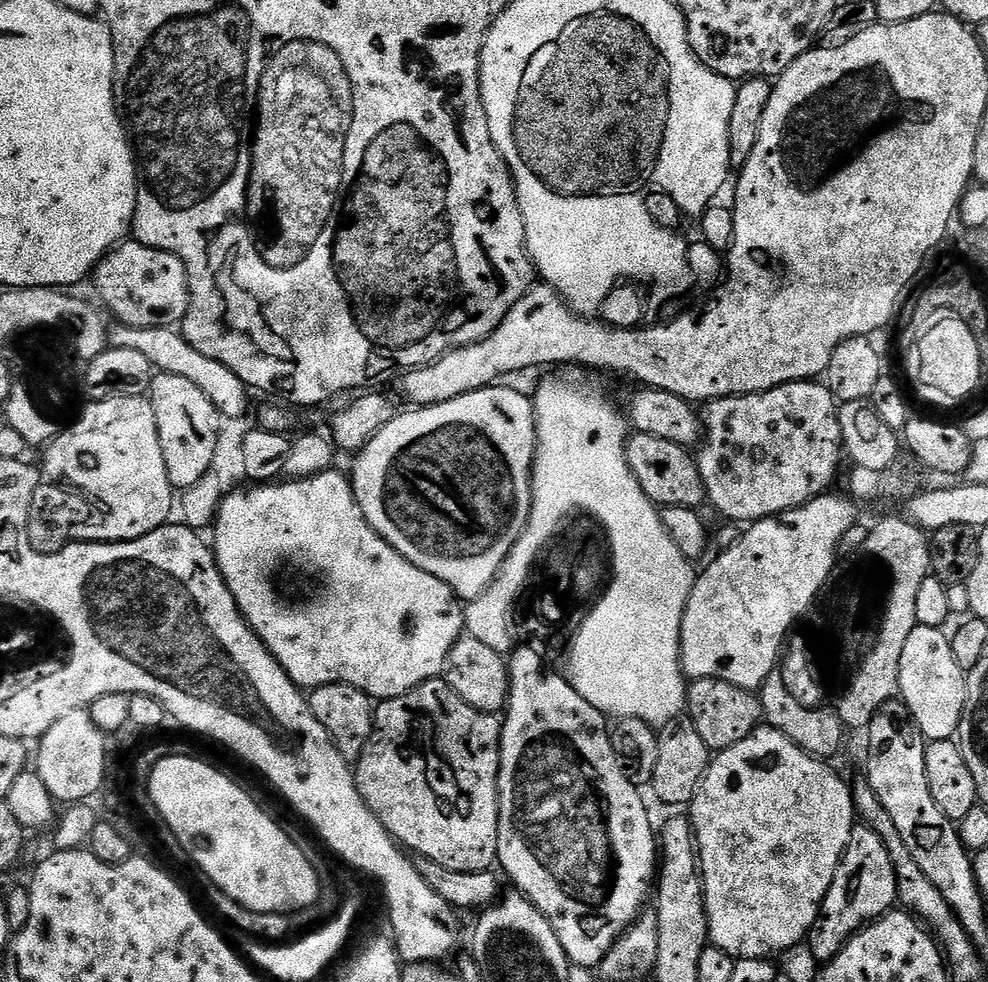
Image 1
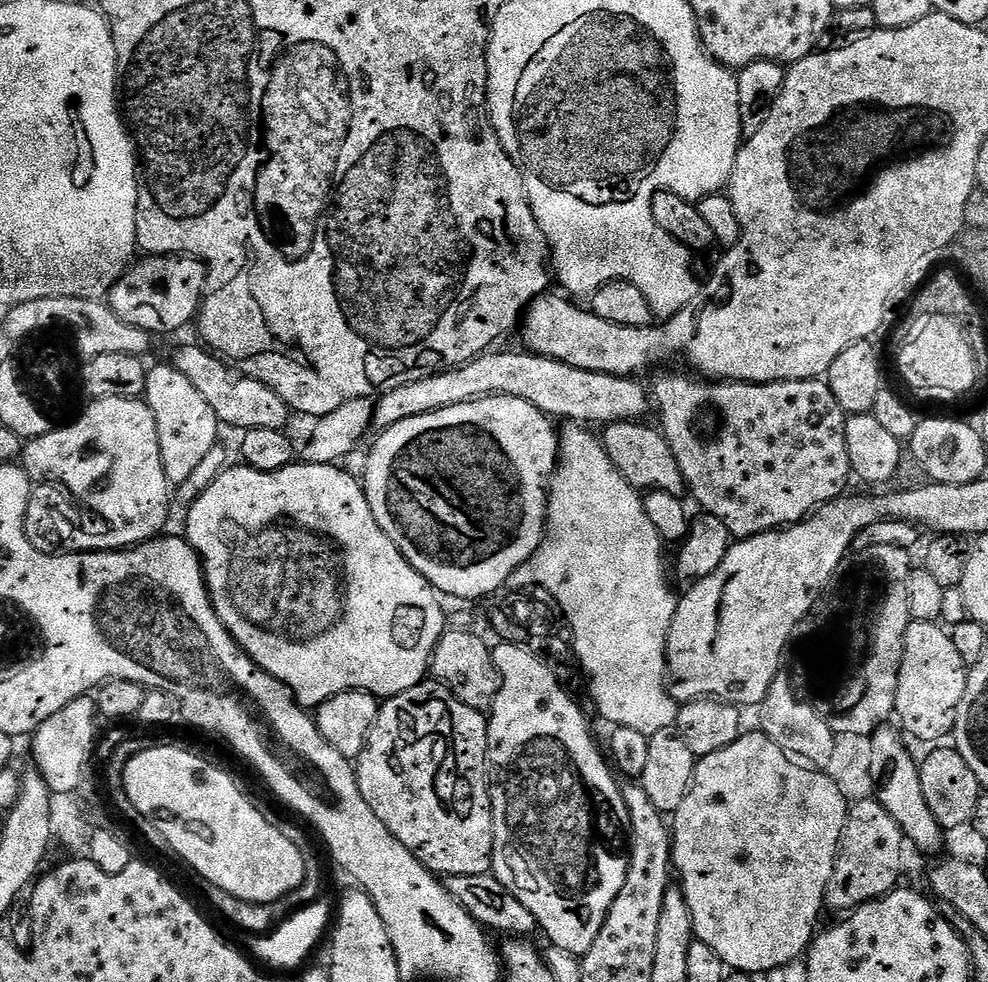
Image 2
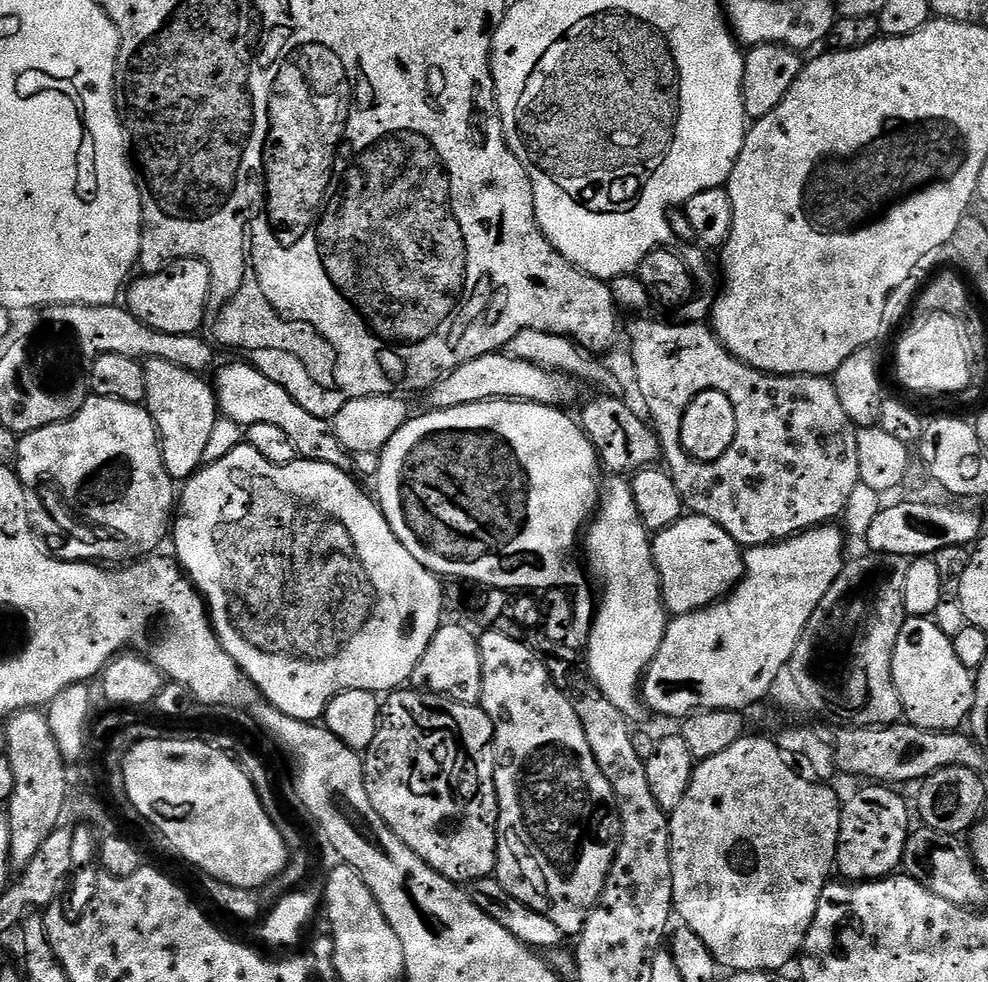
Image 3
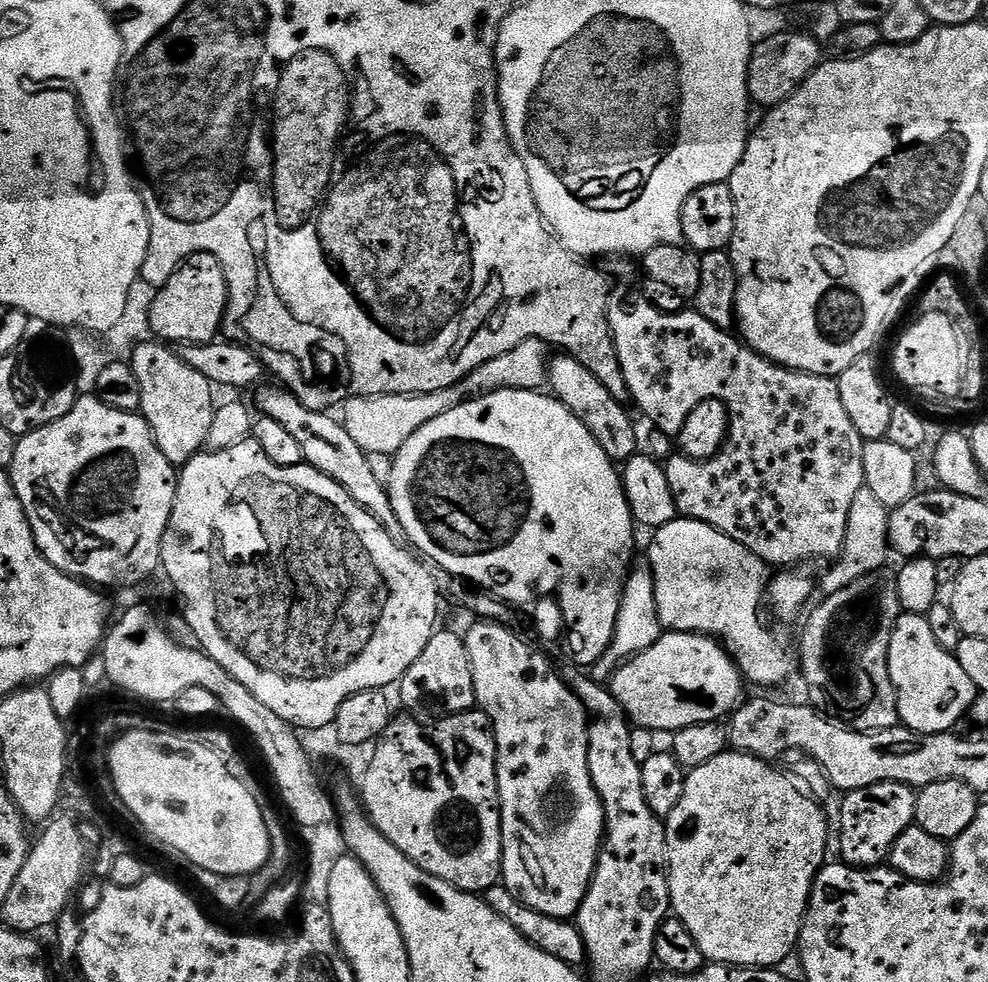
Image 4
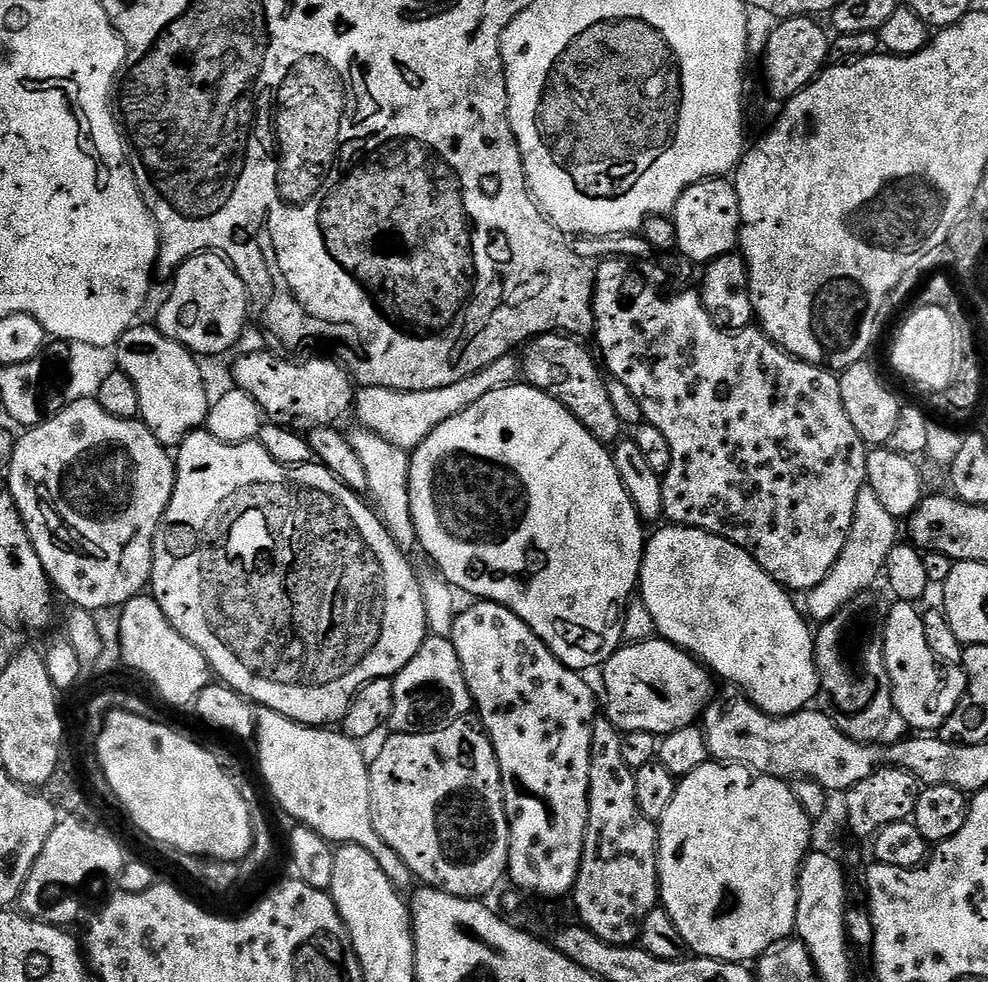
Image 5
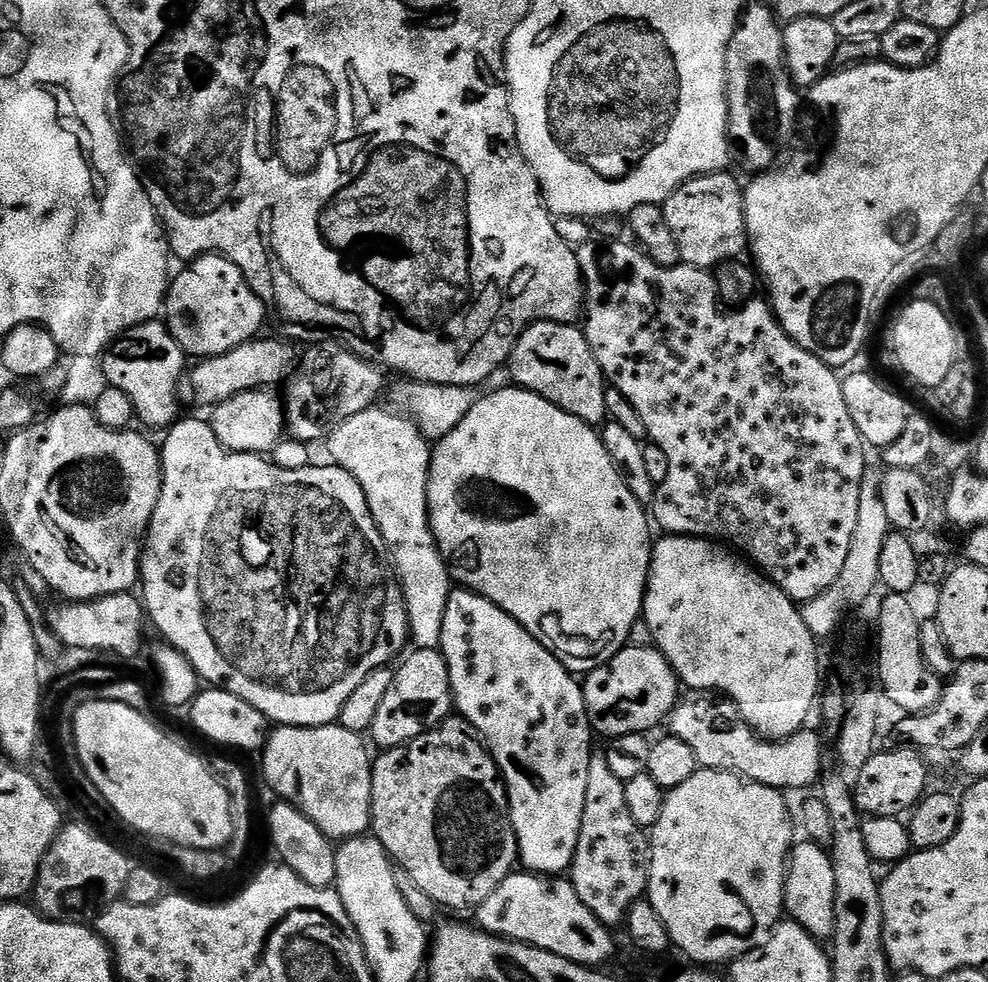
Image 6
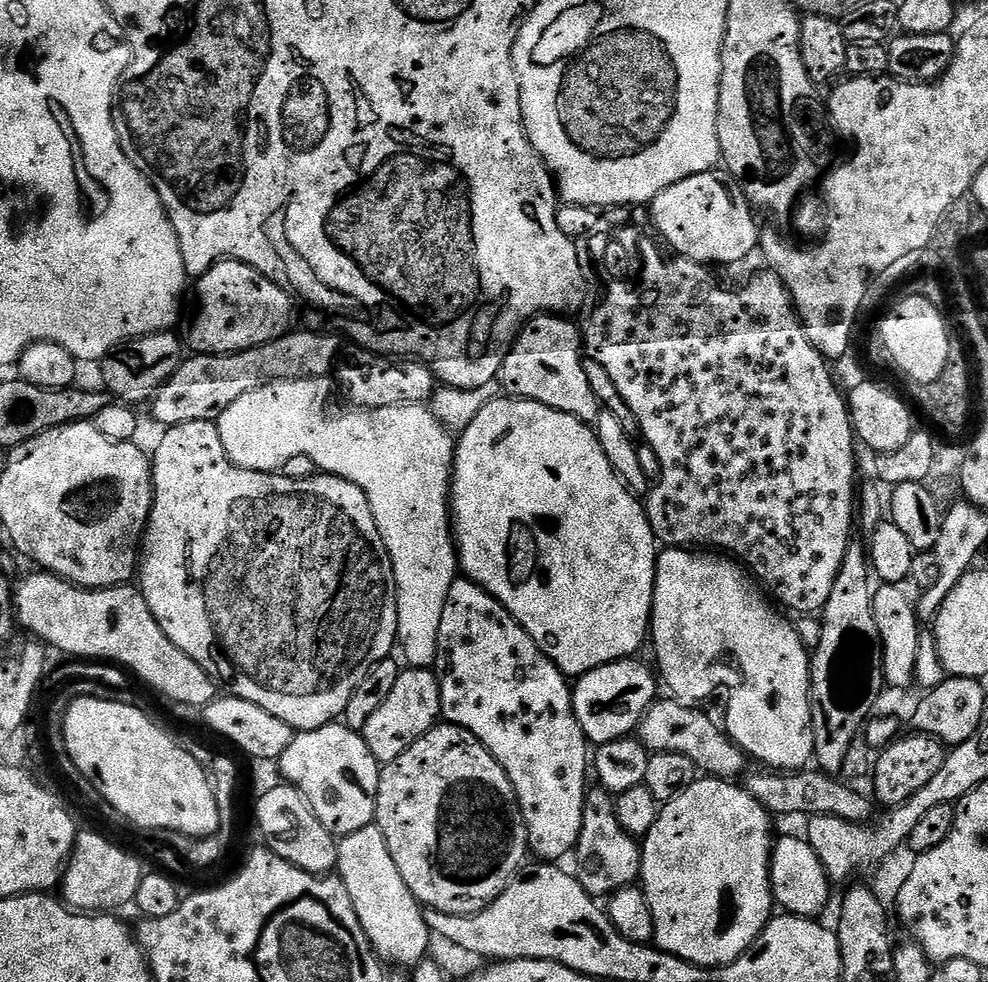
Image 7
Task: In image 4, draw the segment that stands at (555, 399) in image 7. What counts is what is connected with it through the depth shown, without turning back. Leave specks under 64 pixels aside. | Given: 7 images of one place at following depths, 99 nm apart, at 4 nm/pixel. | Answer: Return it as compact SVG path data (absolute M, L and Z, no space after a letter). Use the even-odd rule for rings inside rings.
M567 354L559 355L553 355L548 362L548 388L551 395L561 400L575 416L580 417L590 434L594 434L598 446L606 450L611 460L623 462L637 455L633 417L628 416L629 409L619 404L614 394L610 394L610 390L606 390L606 386L602 386L602 382L598 382L598 378L594 378L594 374L586 370L586 366L582 366L582 362Z

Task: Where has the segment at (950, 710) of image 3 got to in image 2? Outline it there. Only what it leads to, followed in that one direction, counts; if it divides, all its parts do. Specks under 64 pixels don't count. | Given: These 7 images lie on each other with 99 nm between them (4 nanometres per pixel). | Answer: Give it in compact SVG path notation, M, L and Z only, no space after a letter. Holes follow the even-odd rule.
M927 620L911 623L904 638L895 711L898 720L900 716L904 723L903 731L920 740L943 741L940 739L955 729L960 705L964 703L968 674L962 654L958 654L951 635L939 623Z

